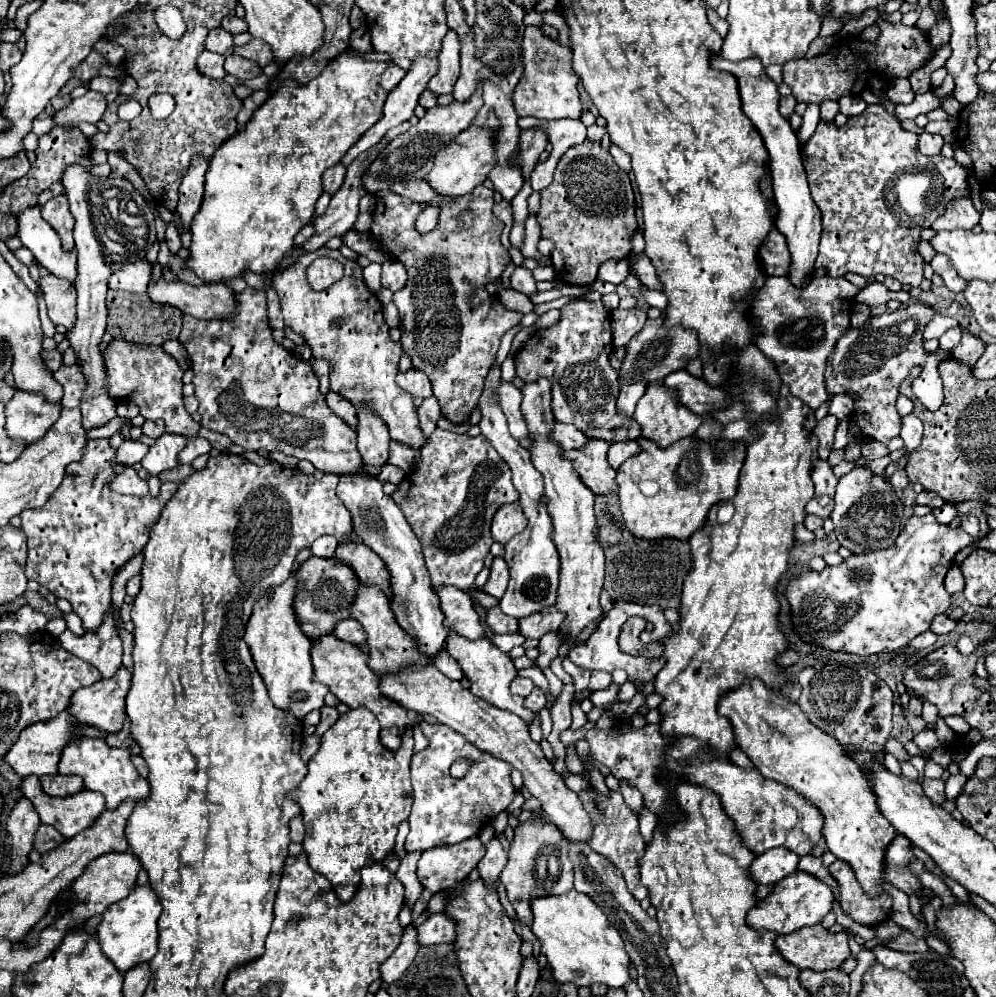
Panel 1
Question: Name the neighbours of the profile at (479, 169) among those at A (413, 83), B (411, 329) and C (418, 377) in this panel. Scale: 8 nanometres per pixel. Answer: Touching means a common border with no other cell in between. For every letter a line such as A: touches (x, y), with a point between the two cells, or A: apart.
A: apart
B: touches (464, 194)
C: apart

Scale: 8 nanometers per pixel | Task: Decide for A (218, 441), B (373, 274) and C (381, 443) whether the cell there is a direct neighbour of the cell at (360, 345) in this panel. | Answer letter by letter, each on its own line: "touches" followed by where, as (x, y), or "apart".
A: apart
B: touches (366, 284)
C: touches (379, 416)

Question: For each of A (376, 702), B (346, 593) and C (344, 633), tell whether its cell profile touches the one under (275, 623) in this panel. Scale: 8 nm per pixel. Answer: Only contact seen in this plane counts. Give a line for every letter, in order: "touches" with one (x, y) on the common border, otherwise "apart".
A: touches (313, 670)
B: touches (294, 611)
C: apart

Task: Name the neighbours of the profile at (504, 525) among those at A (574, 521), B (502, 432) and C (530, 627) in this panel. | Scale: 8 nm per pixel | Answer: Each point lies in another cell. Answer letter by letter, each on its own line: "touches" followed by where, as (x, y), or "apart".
A: apart
B: touches (526, 524)
C: apart

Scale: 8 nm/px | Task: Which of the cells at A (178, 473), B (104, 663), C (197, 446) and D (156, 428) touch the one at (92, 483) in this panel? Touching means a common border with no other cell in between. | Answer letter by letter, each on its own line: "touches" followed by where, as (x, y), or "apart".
A: touches (171, 482)
B: touches (101, 623)
C: apart
D: apart

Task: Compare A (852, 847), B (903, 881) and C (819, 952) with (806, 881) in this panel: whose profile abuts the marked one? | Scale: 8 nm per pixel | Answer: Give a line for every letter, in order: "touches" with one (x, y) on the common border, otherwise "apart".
A: apart
B: apart
C: touches (799, 929)

